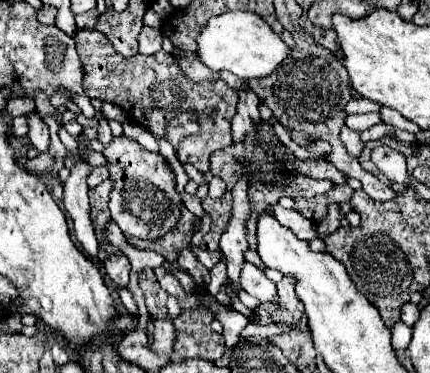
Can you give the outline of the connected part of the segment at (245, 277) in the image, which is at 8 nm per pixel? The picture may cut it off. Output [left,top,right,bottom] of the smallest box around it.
[240,263,278,305]

